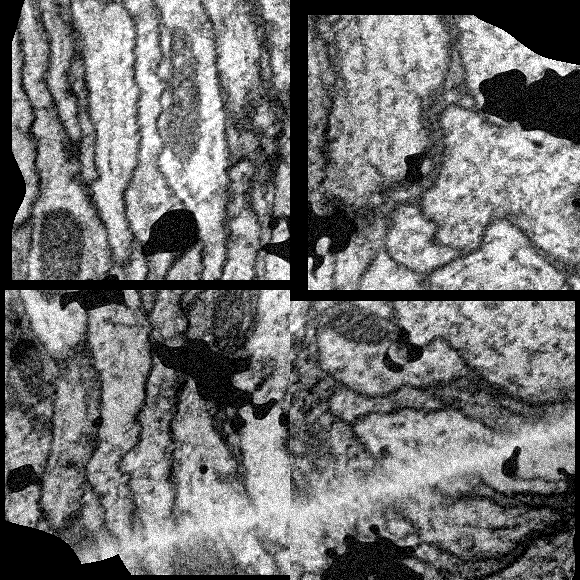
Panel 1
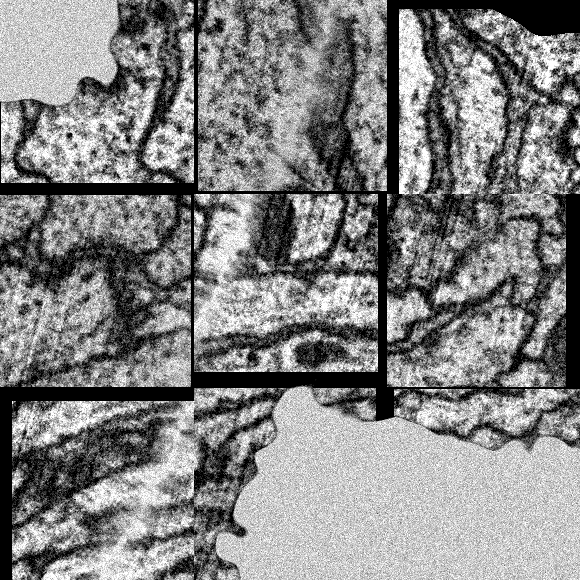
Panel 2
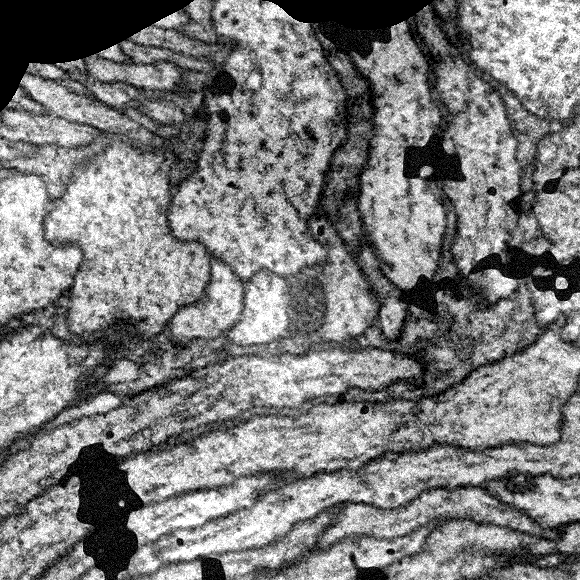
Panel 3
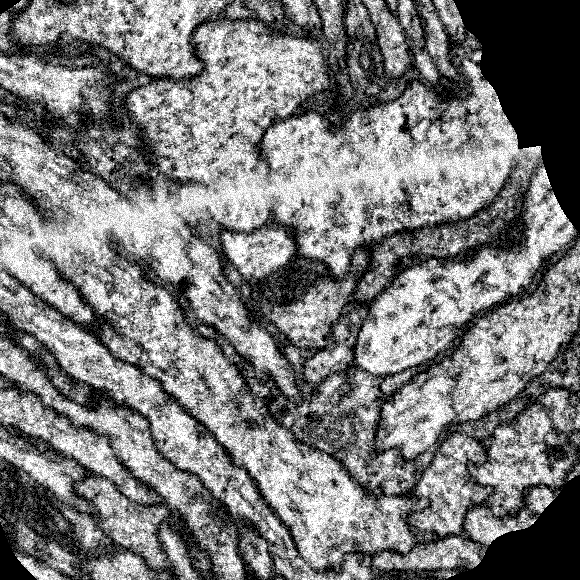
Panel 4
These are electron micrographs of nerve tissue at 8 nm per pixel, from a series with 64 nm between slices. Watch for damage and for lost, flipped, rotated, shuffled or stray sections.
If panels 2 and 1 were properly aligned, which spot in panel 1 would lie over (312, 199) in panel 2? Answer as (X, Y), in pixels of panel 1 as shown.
(368, 365)

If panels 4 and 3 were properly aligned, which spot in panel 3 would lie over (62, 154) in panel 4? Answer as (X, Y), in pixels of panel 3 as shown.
(80, 419)

